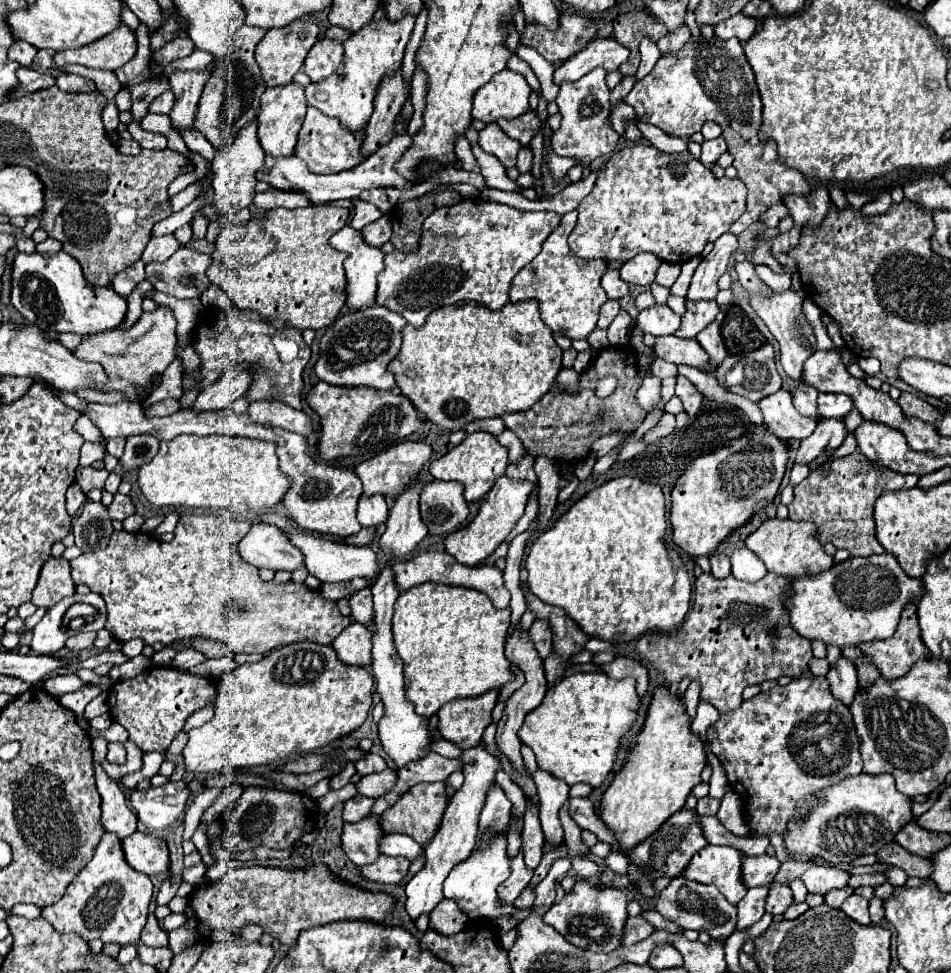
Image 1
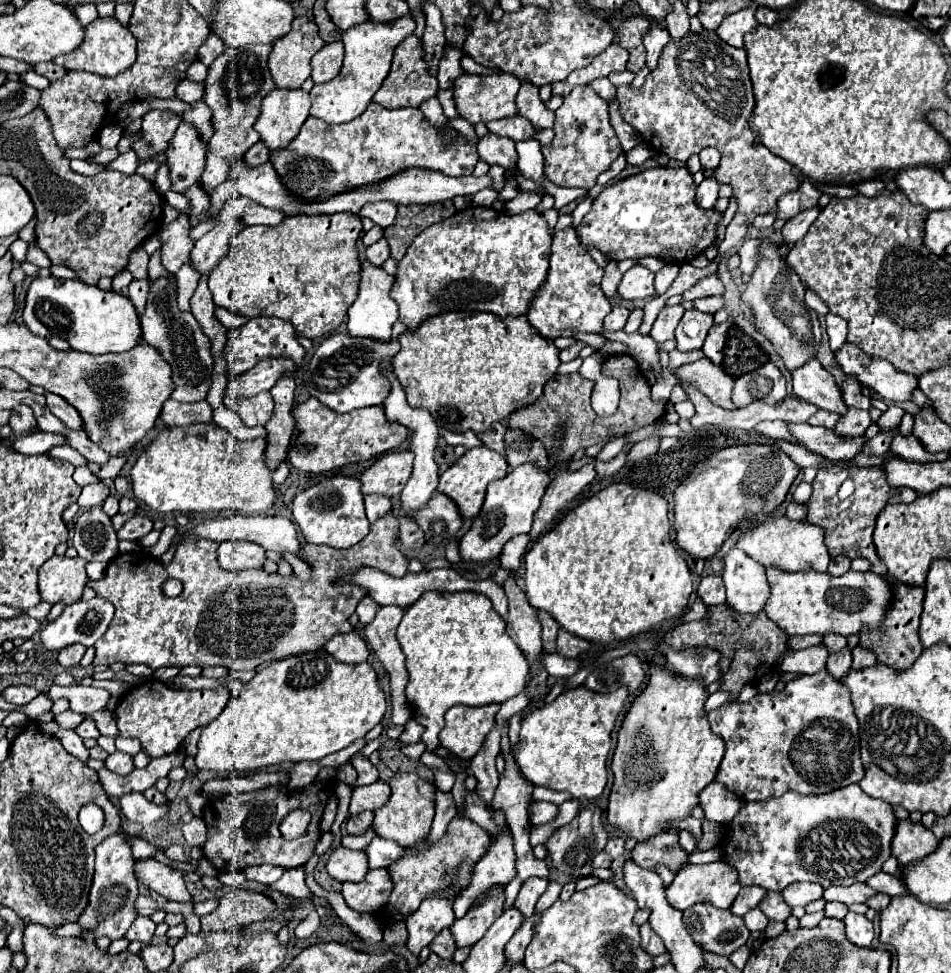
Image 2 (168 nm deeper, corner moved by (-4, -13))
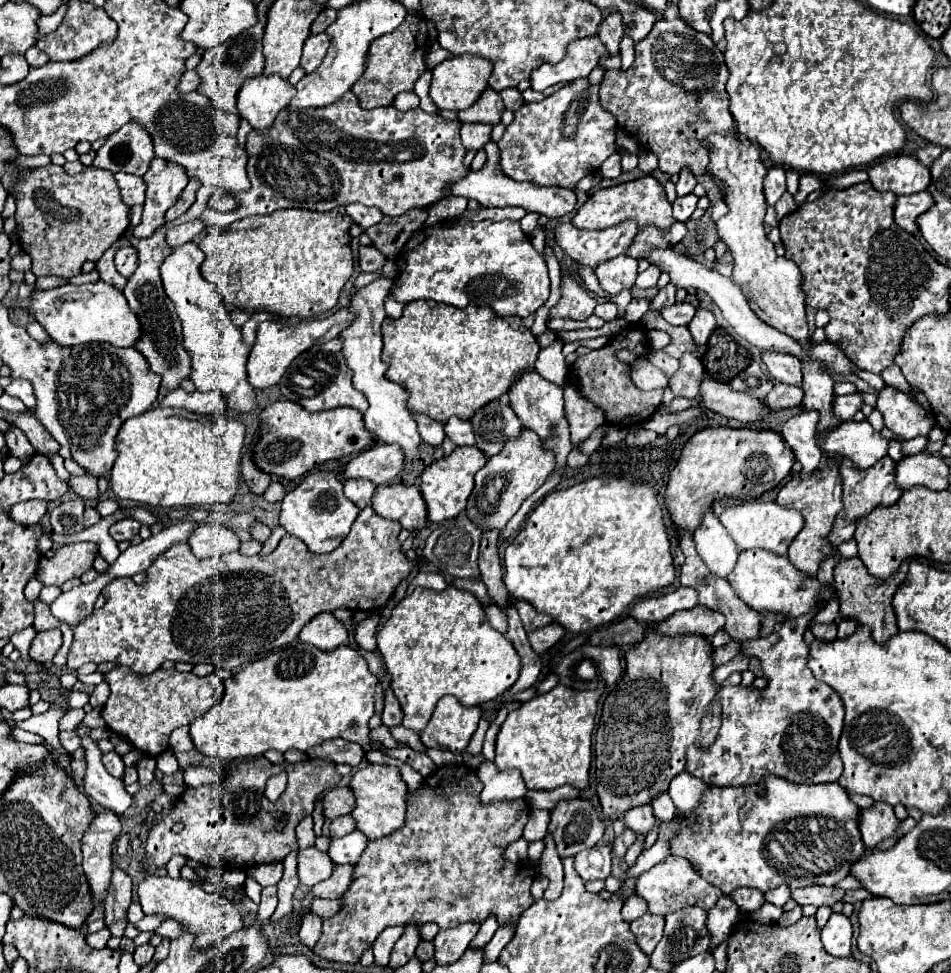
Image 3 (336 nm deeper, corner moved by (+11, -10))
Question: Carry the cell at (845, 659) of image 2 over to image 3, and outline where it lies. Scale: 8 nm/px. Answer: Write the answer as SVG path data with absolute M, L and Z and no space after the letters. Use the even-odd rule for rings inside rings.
M812 622L810 630L820 640L834 640L836 638L836 624L834 622L830 622L830 624L816 624L816 622Z

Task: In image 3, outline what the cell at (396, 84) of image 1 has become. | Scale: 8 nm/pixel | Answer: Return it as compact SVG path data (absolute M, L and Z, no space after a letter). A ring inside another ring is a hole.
M406 14L404 22L390 34L384 34L376 40L372 40L368 48L368 60L366 70L360 76L360 80L352 86L352 92L358 96L360 108L378 108L378 106L390 106L396 94L412 90L414 82L420 78L424 68L424 56L428 46L428 26L426 18Z

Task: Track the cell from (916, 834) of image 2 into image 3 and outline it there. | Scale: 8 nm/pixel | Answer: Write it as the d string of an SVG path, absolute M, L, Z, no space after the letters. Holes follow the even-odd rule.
M874 802L870 808L860 812L858 818L858 830L862 834L862 842L866 848L878 846L884 838L892 836L898 828L898 818L894 816L892 806L884 802Z

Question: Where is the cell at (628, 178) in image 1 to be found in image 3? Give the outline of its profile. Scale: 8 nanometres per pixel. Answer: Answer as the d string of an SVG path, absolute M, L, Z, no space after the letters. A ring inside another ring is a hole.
M644 176L644 178L638 178L634 182L596 190L588 198L588 202L574 214L572 224L576 228L586 228L586 230L604 230L604 228L620 224L620 220L628 220L628 218L636 218L640 224L640 230L648 224L658 226L658 228L670 228L676 222L672 218L670 202L666 200L666 192L654 176Z

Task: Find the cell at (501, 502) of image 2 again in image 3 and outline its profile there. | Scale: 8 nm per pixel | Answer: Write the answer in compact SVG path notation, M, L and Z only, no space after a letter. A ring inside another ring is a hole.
M522 426L520 436L510 438L504 444L504 448L496 456L488 458L486 466L476 472L474 478L476 486L472 490L472 496L468 498L466 516L472 522L480 524L482 530L488 528L502 530L506 522L518 512L522 502L546 482L546 478L554 470L554 464L556 464L554 452L544 446L544 440L540 440L540 436L530 428Z

